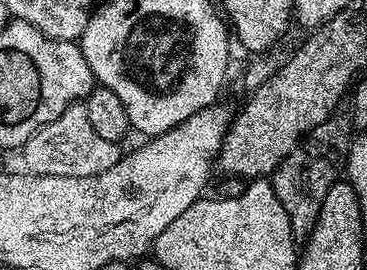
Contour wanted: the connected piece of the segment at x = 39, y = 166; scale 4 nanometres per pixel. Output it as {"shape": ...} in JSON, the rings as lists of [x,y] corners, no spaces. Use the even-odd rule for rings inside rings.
{"shape":[[[86,104],[70,105],[53,123],[37,130],[26,141],[21,150],[26,172],[37,175],[65,175],[66,177],[84,177],[85,175],[101,175],[101,171],[109,171],[120,159],[121,149],[114,141],[101,139],[97,131],[89,123],[89,111]]]}

